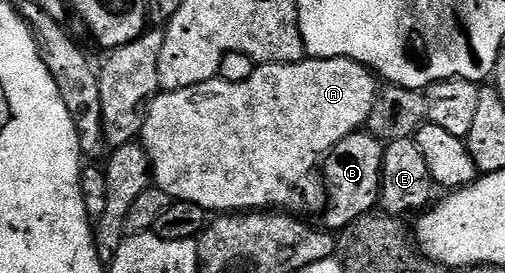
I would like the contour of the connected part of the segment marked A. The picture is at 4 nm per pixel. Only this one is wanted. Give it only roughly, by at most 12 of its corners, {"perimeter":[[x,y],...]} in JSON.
{"perimeter":[[353,59],[262,63],[164,91],[155,186],[209,213],[308,203],[367,124]]}

